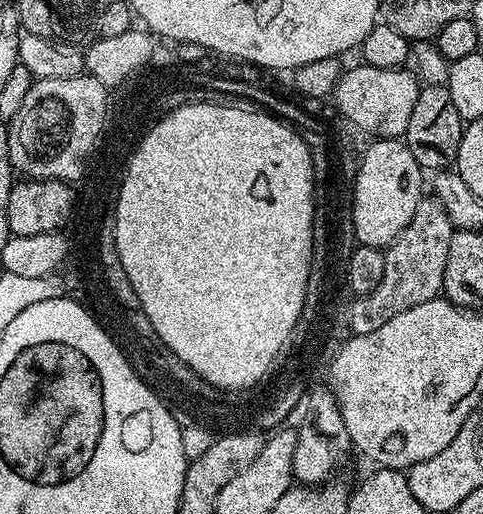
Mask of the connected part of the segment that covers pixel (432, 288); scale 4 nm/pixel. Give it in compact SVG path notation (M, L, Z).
M435 197L421 198L410 225L384 251L386 269L382 272L382 281L370 293L353 298L352 308L346 311L347 324L352 335L374 333L386 321L391 321L397 313L406 313L422 301L437 298L444 289L446 273L446 253L450 253L450 237L454 228L450 217L440 208Z

